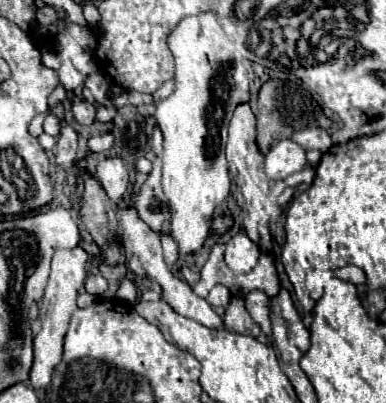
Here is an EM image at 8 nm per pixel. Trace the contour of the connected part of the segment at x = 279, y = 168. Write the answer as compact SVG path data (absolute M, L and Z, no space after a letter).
M283 139L279 141L267 155L265 155L265 175L271 181L283 181L287 179L291 173L301 171L303 167L307 167L307 157L305 151L301 147L297 147L297 143Z

